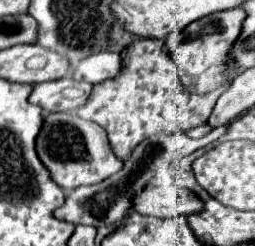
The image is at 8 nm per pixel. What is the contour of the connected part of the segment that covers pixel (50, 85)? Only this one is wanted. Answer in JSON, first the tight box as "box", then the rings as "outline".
{"box":[29,76,91,112],"outline":[[[71,76],[59,78],[55,82],[39,82],[29,94],[29,102],[41,106],[45,112],[67,112],[83,106],[91,94],[91,84],[77,82]]]}

